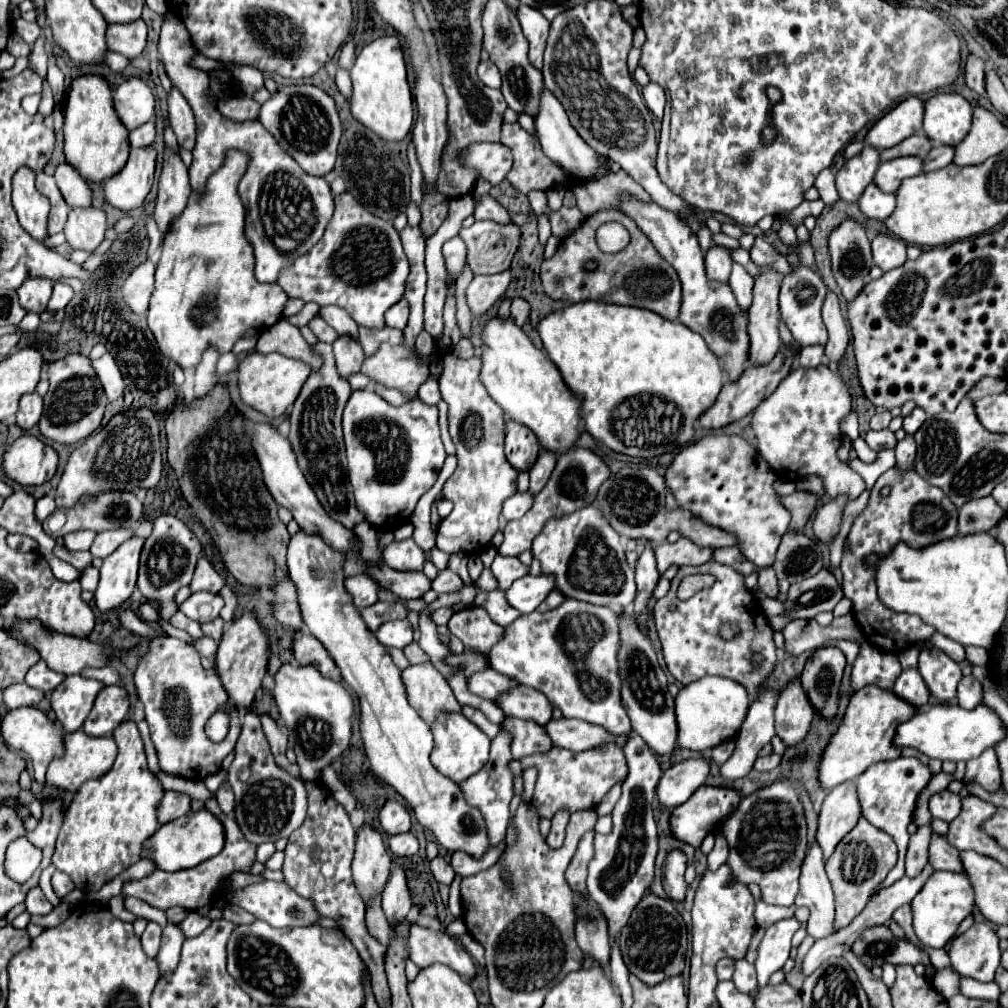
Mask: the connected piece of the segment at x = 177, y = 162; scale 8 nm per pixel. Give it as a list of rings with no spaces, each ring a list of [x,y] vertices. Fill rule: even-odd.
[[[165,146],[165,158],[163,158],[163,172],[159,178],[159,194],[157,194],[157,206],[155,206],[155,220],[161,226],[163,232],[169,230],[169,224],[183,208],[187,206],[191,186],[187,176],[187,166],[183,164],[181,156]]]

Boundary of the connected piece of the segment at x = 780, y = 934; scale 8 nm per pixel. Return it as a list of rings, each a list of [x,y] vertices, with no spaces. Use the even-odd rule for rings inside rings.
[[[797,918],[781,920],[781,922],[767,928],[765,938],[763,938],[759,952],[757,952],[757,962],[755,962],[759,988],[767,986],[769,976],[773,972],[781,970],[783,964],[787,962],[789,950],[791,950],[791,938],[799,928],[801,928],[801,922]]]

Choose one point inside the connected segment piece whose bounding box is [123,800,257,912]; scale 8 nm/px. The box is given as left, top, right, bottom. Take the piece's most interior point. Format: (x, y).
(195, 887)

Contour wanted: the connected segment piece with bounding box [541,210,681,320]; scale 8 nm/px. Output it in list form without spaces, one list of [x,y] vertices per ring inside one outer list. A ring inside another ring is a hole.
[[[601,210],[591,218],[585,218],[579,228],[575,228],[567,238],[561,240],[555,256],[545,260],[541,266],[541,284],[549,298],[565,300],[565,302],[611,302],[619,306],[637,306],[657,312],[667,320],[677,320],[681,308],[681,282],[675,274],[675,268],[667,264],[659,256],[659,252],[651,246],[649,238],[637,230],[635,222],[627,218],[619,210]],[[605,222],[619,222],[631,232],[631,242],[625,250],[617,254],[603,254],[595,244],[595,232]],[[587,260],[595,260],[599,264],[597,272],[585,272],[583,264]]]

